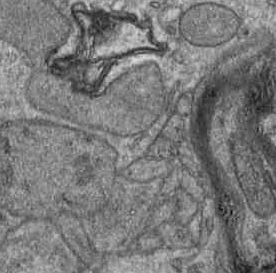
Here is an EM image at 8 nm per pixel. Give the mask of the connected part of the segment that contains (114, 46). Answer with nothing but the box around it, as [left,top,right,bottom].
[66,18,159,65]

